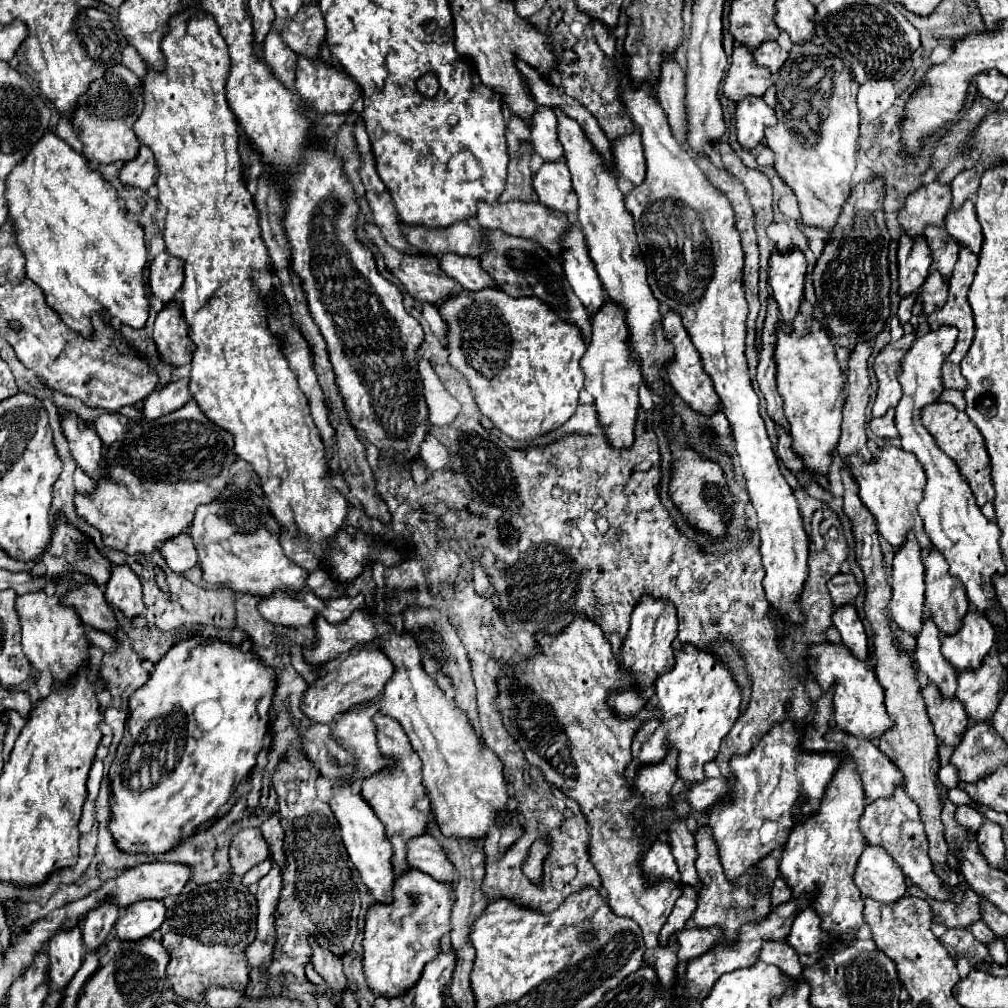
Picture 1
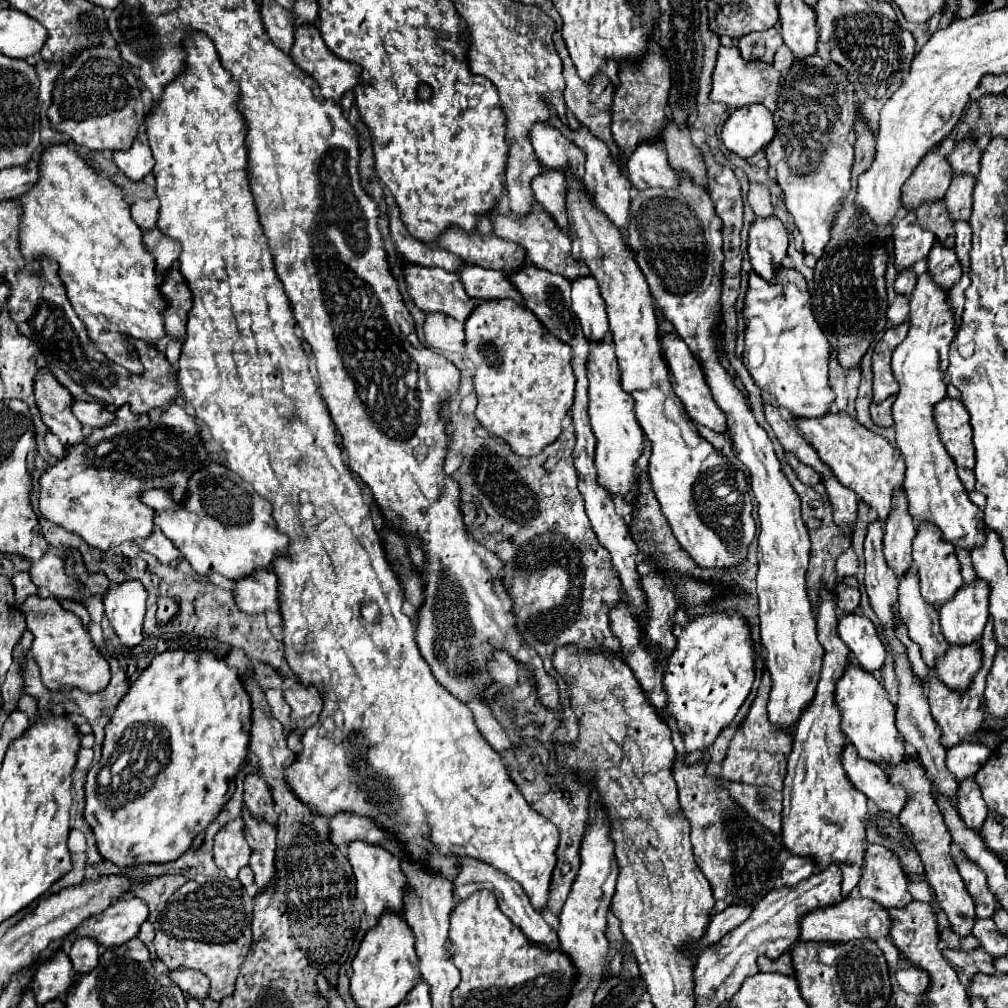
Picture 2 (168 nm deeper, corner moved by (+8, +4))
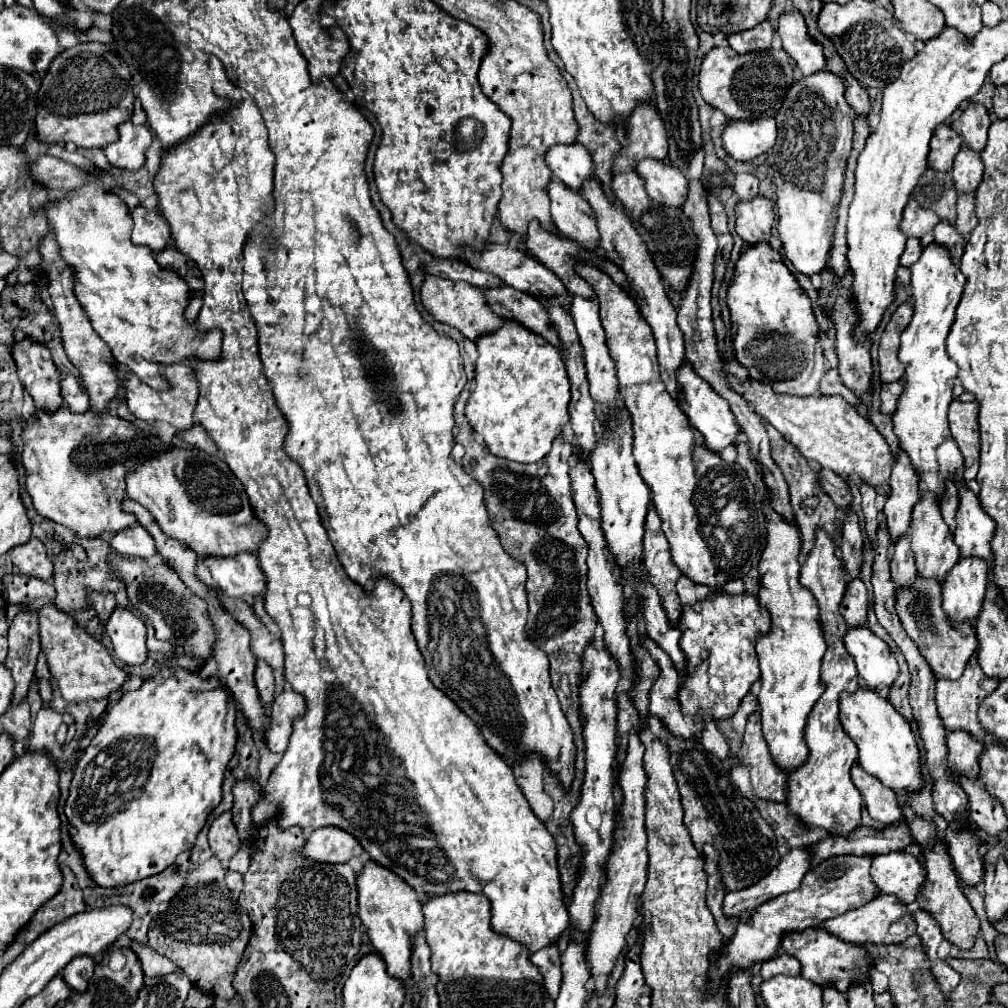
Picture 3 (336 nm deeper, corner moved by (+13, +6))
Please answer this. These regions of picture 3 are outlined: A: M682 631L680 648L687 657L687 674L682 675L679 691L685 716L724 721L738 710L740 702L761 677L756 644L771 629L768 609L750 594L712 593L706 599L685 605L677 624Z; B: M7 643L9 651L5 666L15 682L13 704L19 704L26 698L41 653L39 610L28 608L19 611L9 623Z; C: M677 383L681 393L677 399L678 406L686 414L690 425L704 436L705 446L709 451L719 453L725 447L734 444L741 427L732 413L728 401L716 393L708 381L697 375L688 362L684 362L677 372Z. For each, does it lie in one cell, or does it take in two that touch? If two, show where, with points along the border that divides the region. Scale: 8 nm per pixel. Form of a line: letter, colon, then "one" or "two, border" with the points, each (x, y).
A: one
B: one
C: one

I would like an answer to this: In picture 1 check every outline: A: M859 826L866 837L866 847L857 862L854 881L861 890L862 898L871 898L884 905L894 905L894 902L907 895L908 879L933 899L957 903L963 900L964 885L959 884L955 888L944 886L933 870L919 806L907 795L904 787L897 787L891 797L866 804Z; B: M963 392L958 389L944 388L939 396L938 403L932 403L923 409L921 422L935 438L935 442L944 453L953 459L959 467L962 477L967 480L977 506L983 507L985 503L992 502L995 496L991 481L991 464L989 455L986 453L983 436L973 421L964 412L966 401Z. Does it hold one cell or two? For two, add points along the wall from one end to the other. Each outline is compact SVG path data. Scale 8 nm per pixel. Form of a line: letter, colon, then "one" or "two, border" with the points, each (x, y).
A: two, border (866, 844), (880, 846), (907, 878)
B: two, border (938, 402), (950, 402), (963, 412)

